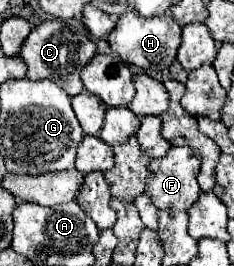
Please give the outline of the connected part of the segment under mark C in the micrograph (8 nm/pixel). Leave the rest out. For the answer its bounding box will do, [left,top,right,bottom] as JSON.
[20,19,96,97]

